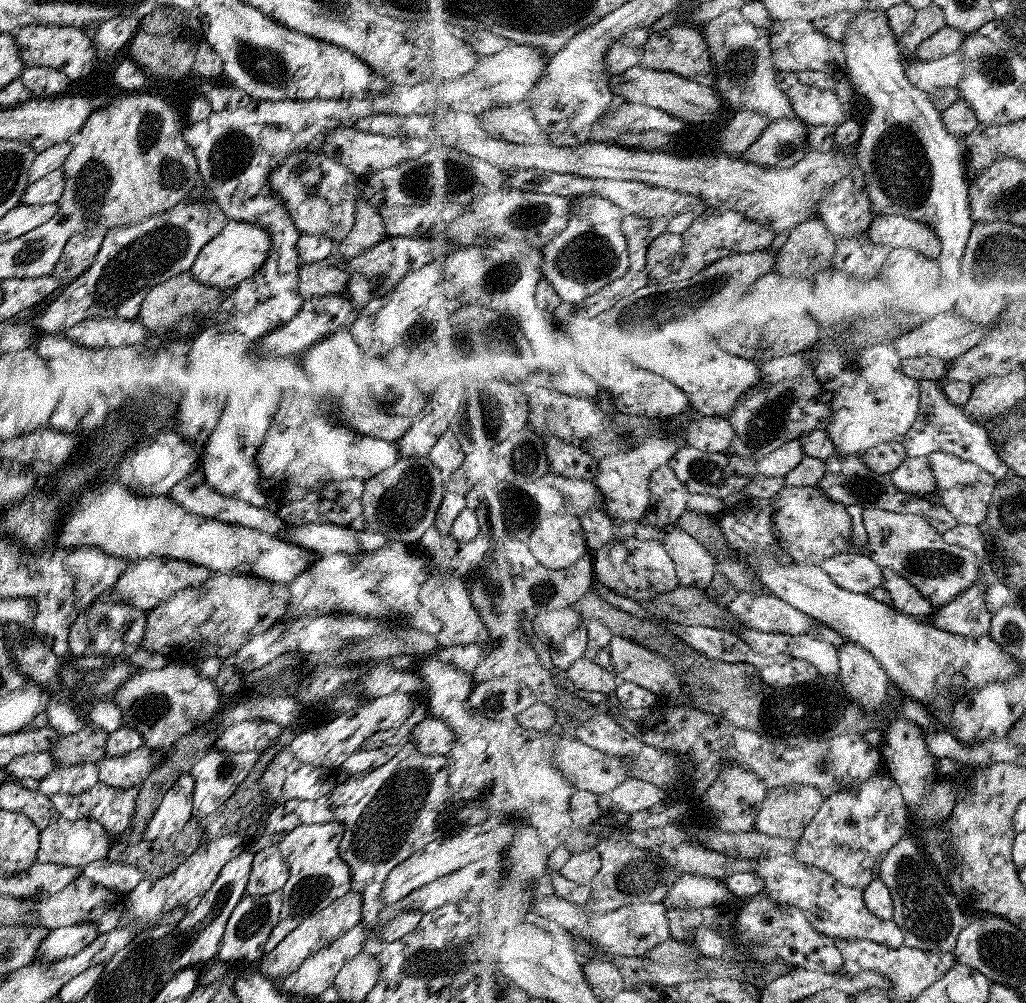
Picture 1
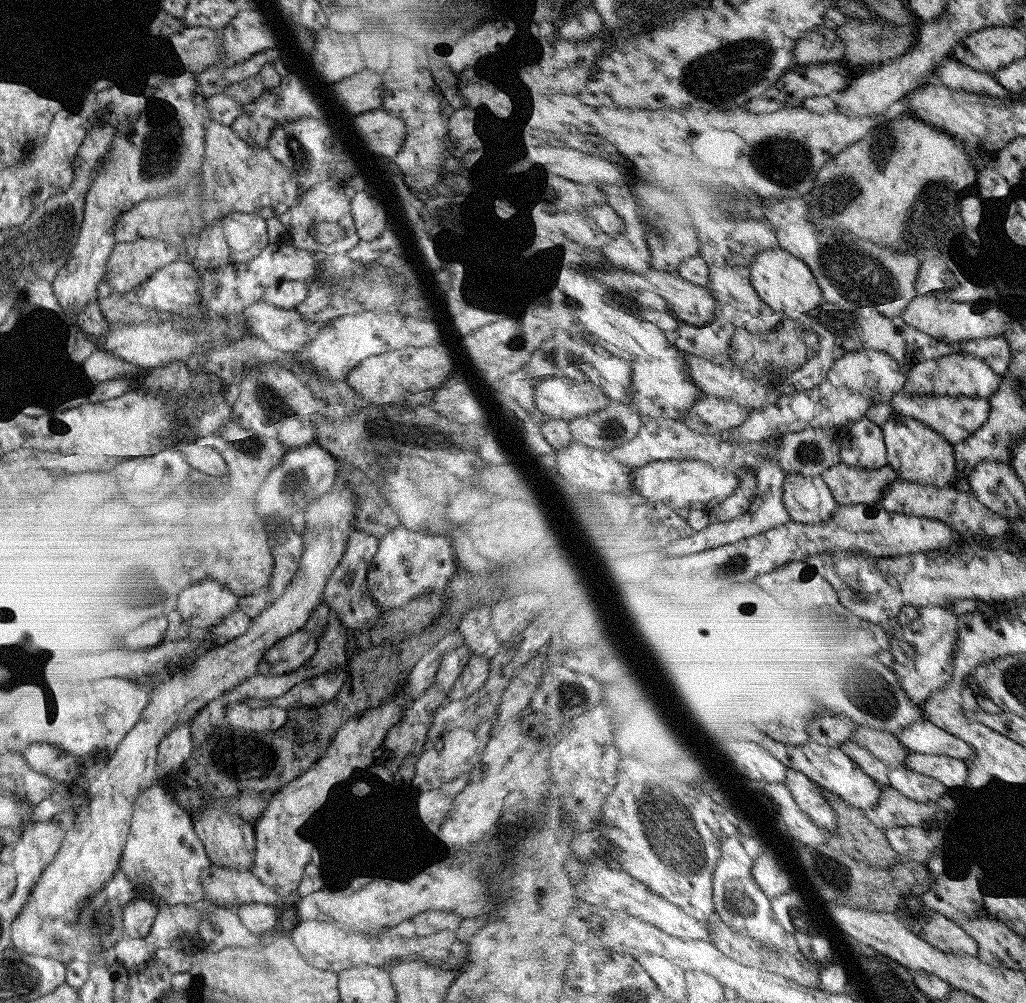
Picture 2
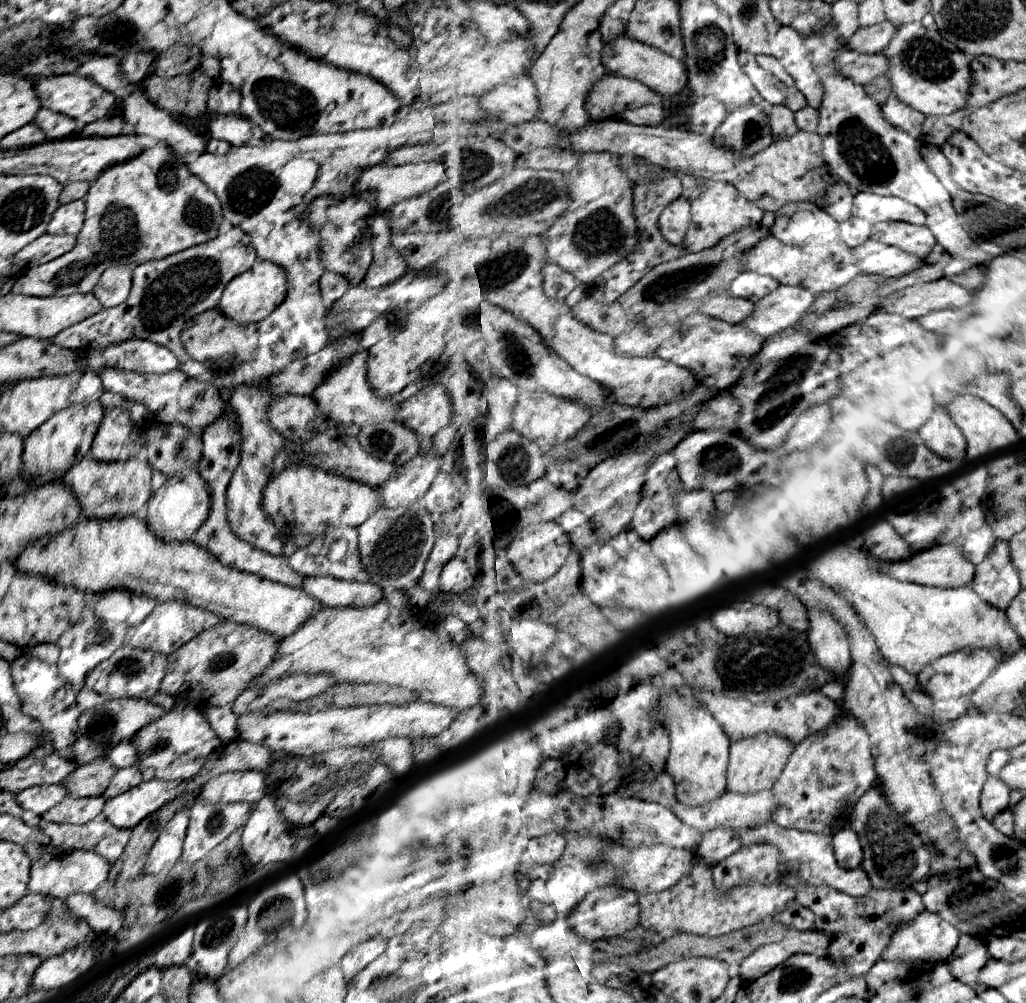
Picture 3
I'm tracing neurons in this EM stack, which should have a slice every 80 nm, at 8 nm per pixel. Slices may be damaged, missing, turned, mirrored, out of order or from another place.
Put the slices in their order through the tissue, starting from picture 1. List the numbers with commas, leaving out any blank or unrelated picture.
1, 3, 2

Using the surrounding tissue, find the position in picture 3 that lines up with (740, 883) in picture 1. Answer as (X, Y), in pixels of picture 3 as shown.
(706, 854)

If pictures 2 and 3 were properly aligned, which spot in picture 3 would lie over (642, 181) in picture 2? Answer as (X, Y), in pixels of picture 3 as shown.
(360, 201)

